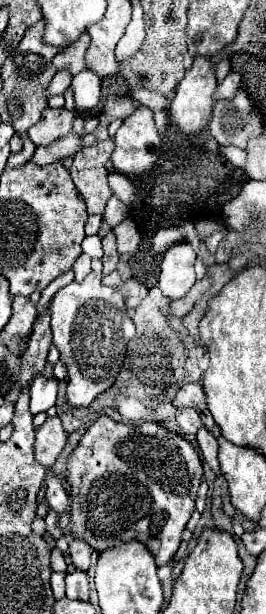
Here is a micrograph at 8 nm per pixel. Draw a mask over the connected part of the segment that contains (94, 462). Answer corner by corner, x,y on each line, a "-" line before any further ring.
100,416
68,456
66,482
70,486
70,534
72,538
86,542
98,554
136,540
152,552
156,566
166,566
172,562
182,542
182,532
194,512
202,476
202,460
182,434
154,422
132,426

